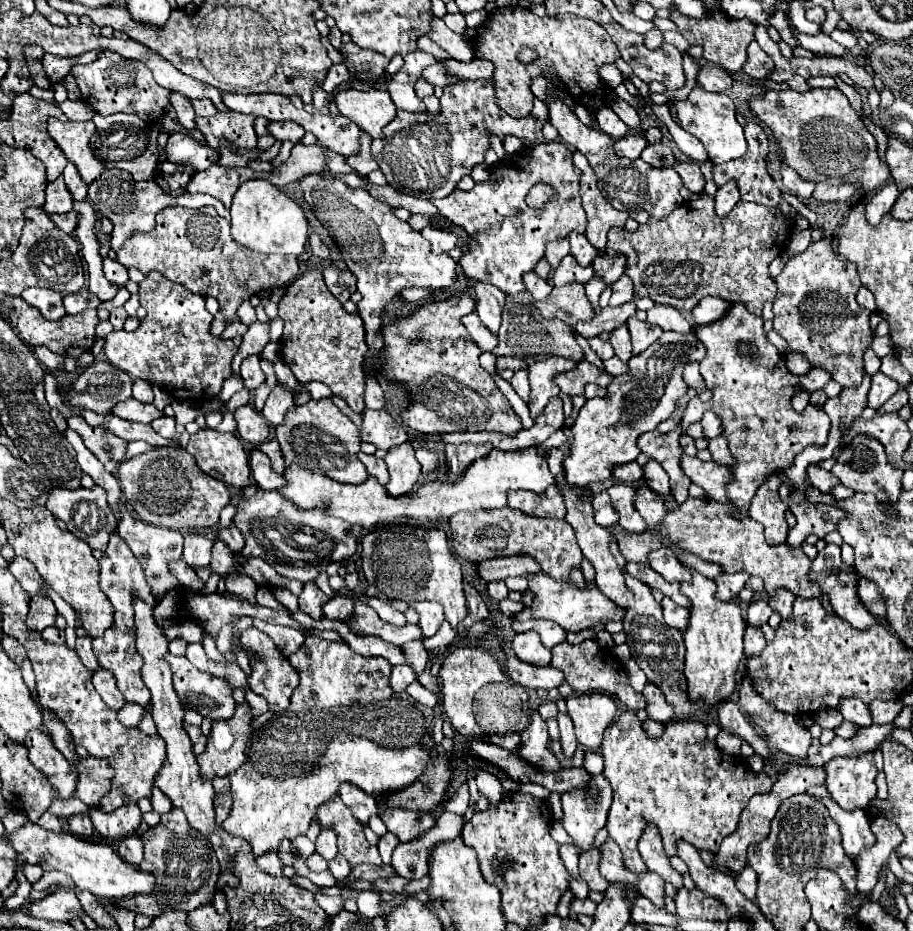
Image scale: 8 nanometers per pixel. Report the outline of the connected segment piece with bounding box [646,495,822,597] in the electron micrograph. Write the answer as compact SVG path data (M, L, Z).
M712 497L686 499L676 511L668 513L658 527L646 529L660 539L670 539L678 549L692 553L704 561L714 561L724 567L726 573L736 573L740 569L750 575L758 575L764 579L764 587L768 595L774 595L778 589L790 589L796 597L820 597L822 591L816 583L808 579L810 559L802 549L786 549L786 543L768 545L764 541L764 529L758 521L752 521L746 513L722 505Z

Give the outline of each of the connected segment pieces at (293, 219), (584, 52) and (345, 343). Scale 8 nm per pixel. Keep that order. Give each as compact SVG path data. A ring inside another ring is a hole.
M266 179L244 181L232 199L232 239L252 251L272 255L300 255L308 239L308 219L304 209Z
M520 5L498 7L488 13L486 21L476 29L472 39L474 57L486 59L494 63L494 83L496 83L496 101L498 105L512 117L526 117L533 109L534 95L530 91L530 83L536 77L554 75L562 87L570 89L570 97L576 103L584 105L590 111L592 121L596 121L596 111L608 105L610 87L600 79L600 67L604 63L616 63L620 53L610 41L610 35L602 29L602 25L574 17L570 13L560 13L556 17L538 17L534 11L524 9ZM530 47L536 51L536 59L532 63L522 63L518 53Z
M308 269L298 279L294 279L284 297L278 303L278 317L284 321L282 335L282 357L292 369L300 383L304 381L322 381L332 393L348 403L356 413L362 413L364 407L364 355L368 351L364 323L358 315L348 313L338 299L326 289L320 269Z

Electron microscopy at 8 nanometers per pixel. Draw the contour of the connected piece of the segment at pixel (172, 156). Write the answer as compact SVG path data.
M176 131L168 135L168 143L164 147L168 161L178 165L194 165L196 171L204 171L214 165L218 151L200 145L194 137L186 131Z

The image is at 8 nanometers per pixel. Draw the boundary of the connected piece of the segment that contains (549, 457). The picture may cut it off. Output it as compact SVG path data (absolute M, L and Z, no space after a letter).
M566 429L564 433L568 437L568 443L564 447L560 447L560 449L550 449L546 453L546 461L550 465L550 471L556 475L560 489L562 489L564 505L566 505L566 521L572 525L584 557L596 569L596 585L598 585L598 589L610 601L614 601L618 607L624 609L622 621L624 621L626 643L630 647L632 659L646 673L648 681L654 681L654 685L660 685L666 701L670 701L670 705L674 707L674 717L676 719L696 717L696 715L706 711L706 705L702 705L702 701L690 701L690 697L686 697L686 675L682 673L682 669L684 669L684 641L682 641L682 633L678 629L674 629L674 627L664 623L660 603L656 603L656 599L652 597L650 587L626 573L626 569L624 569L626 559L620 555L618 543L614 541L614 537L604 527L594 523L594 511L592 511L590 499L588 501L580 501L576 497L576 491L566 485L566 481L562 477L564 475L562 461L564 461L564 457L568 457L570 431Z

